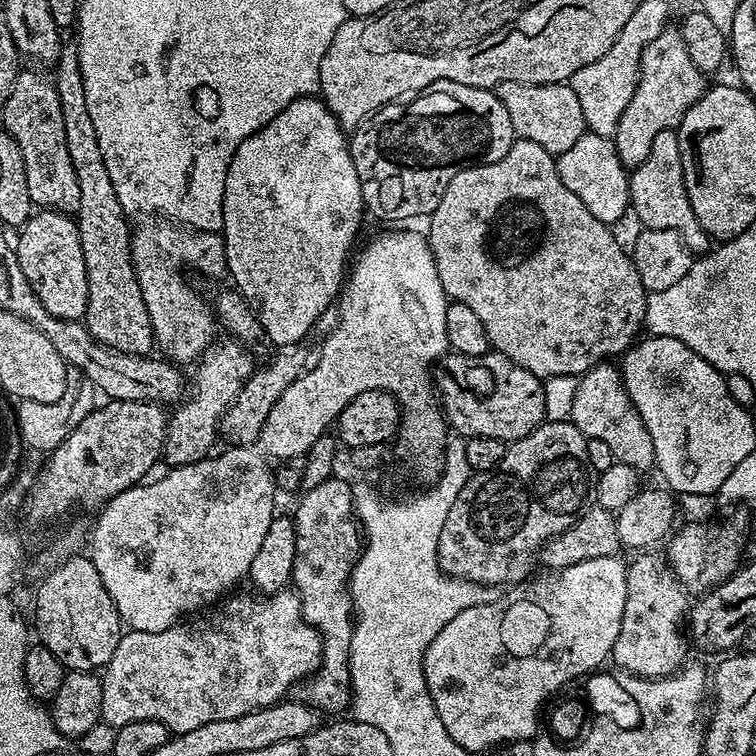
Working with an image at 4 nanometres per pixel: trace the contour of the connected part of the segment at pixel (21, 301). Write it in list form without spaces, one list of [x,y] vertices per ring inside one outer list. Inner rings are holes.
[[[22,266],[12,268],[12,312],[26,322],[30,322],[46,338],[50,338],[50,346],[58,350],[58,354],[64,359],[64,363],[76,368],[94,386],[97,393],[103,394],[108,400],[129,400],[130,402],[146,401],[148,404],[159,404],[161,406],[176,406],[181,403],[180,397],[180,372],[175,363],[167,359],[152,360],[148,356],[134,356],[114,352],[105,344],[99,344],[94,337],[88,333],[87,328],[79,320],[63,320],[54,318],[42,302],[38,302],[38,296],[34,294],[32,287],[26,282],[26,274],[22,274]]]

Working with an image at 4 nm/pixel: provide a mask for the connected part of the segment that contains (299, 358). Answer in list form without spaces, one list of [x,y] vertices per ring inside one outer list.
[[[300,344],[276,348],[267,363],[257,367],[248,377],[240,393],[236,395],[235,402],[224,411],[218,427],[219,435],[223,439],[225,436],[229,445],[252,446],[260,439],[262,426],[266,418],[270,418],[270,410],[274,410],[274,402],[278,402],[278,398],[282,398],[284,391],[306,371],[302,349]]]

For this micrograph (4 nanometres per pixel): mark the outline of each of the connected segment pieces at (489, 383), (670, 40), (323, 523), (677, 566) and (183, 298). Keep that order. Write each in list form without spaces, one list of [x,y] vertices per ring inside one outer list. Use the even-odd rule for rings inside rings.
[[[489,350],[484,356],[462,356],[452,352],[443,359],[441,366],[443,369],[436,374],[437,395],[441,398],[445,419],[455,433],[465,438],[485,436],[511,442],[526,438],[526,434],[545,423],[546,400],[541,377],[530,374],[530,370],[522,370],[522,366],[510,362],[510,358],[495,350]]]
[[[665,27],[658,38],[654,38],[644,47],[634,98],[630,98],[630,106],[626,106],[614,137],[616,151],[619,152],[625,168],[631,170],[646,162],[650,145],[655,136],[662,134],[662,130],[679,128],[682,118],[686,118],[686,110],[690,110],[690,106],[704,96],[704,80],[705,73],[700,72],[694,62],[690,62],[690,54],[686,50],[686,42],[682,42],[679,27]]]
[[[333,478],[323,480],[318,486],[307,489],[296,508],[294,523],[296,541],[294,542],[294,566],[291,583],[300,597],[300,612],[304,621],[320,635],[322,654],[320,666],[307,677],[303,685],[303,699],[321,713],[340,712],[352,702],[352,671],[350,670],[350,646],[352,645],[352,629],[354,627],[354,609],[352,606],[352,568],[360,559],[362,551],[362,525],[356,515],[356,505],[352,503],[351,483]]]
[[[688,524],[685,528],[677,527],[671,533],[667,541],[668,554],[666,561],[673,574],[689,593],[703,594],[709,588],[715,588],[716,585],[727,580],[737,568],[741,567],[744,556],[744,532],[736,524]]]
[[[148,218],[145,224],[131,229],[132,266],[136,270],[138,286],[142,290],[142,298],[146,302],[146,310],[150,314],[152,323],[152,338],[157,349],[161,348],[163,355],[169,361],[180,360],[199,361],[208,349],[208,345],[217,339],[218,321],[214,315],[214,308],[208,304],[188,285],[184,271],[189,268],[192,272],[201,272],[204,276],[224,276],[228,271],[226,250],[223,235],[214,232],[198,232],[195,228],[181,226],[176,222],[169,222],[164,218]]]

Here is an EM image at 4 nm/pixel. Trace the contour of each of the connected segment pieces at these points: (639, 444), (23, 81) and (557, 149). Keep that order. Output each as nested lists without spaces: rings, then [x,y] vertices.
[[[615,363],[595,364],[579,377],[570,422],[584,436],[606,442],[617,462],[637,470],[651,469],[656,463],[656,455],[654,442],[650,442],[650,430],[646,430],[638,410],[632,405],[621,369],[612,364]]]
[[[21,71],[10,90],[10,98],[6,98],[2,116],[3,131],[9,132],[14,142],[18,142],[22,158],[26,161],[26,186],[30,190],[33,205],[40,210],[74,214],[78,210],[78,174],[74,174],[70,154],[66,151],[66,129],[62,127],[62,106],[58,102],[55,83],[49,77],[47,80],[36,72]]]
[[[502,80],[496,85],[495,94],[506,106],[510,122],[517,137],[521,140],[538,142],[546,151],[553,154],[565,152],[583,136],[586,129],[582,118],[582,105],[574,95],[571,83],[562,84],[523,84],[513,80]]]

